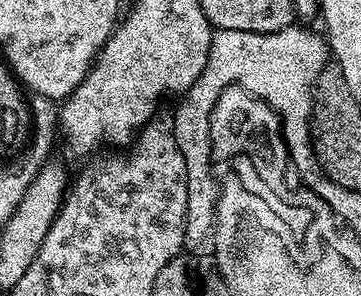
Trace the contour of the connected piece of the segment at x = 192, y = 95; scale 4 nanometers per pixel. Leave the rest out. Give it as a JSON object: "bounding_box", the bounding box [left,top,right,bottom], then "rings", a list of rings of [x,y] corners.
{"bounding_box":[171,25,330,187],"rings":[[[294,25],[275,33],[247,33],[239,29],[214,30],[207,65],[203,73],[180,96],[177,112],[171,115],[175,141],[179,141],[179,153],[187,165],[187,187],[209,187],[209,174],[215,171],[213,162],[213,138],[211,137],[211,113],[219,93],[225,87],[247,87],[252,95],[262,99],[281,120],[281,133],[294,170],[303,177],[309,174],[313,180],[319,175],[317,158],[309,137],[309,118],[313,112],[313,86],[319,69],[330,62],[328,42],[320,34]]]}

